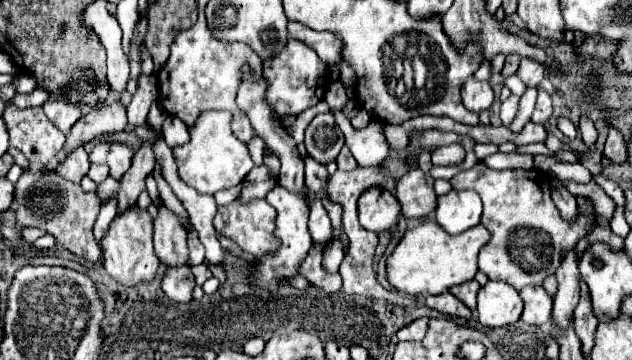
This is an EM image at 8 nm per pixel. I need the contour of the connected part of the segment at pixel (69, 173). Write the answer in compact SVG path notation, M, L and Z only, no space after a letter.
M75 149L75 153L71 153L71 157L67 157L67 161L63 161L63 165L59 165L57 169L59 177L77 185L87 175L87 171L89 171L89 159L85 149Z

